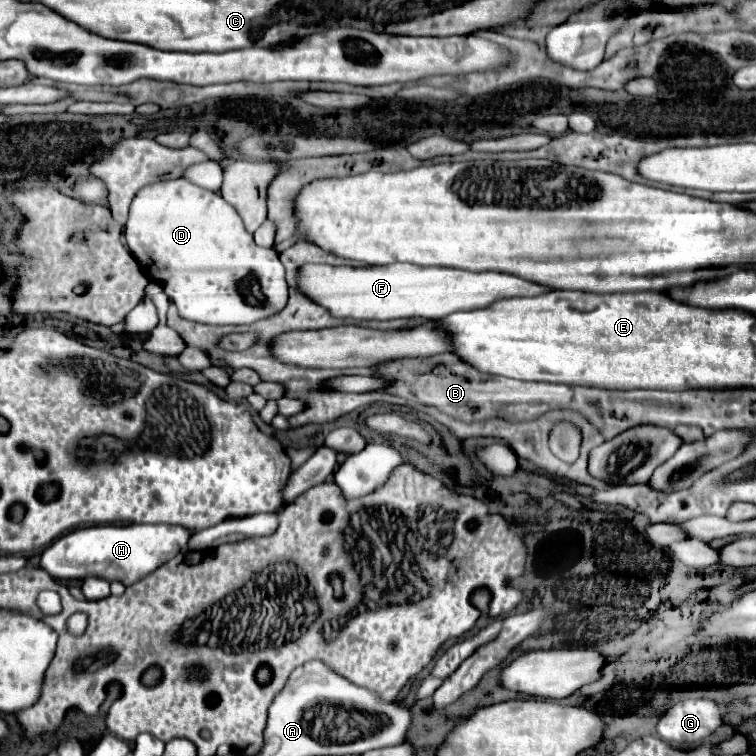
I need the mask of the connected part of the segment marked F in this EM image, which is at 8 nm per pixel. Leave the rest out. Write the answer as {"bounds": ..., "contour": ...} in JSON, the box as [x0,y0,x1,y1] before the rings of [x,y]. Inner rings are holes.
{"bounds":[298,262,530,320],"contour":[[[400,262],[390,266],[306,264],[306,268],[298,272],[298,288],[302,288],[304,296],[310,296],[310,300],[326,308],[334,318],[352,320],[394,320],[412,316],[440,320],[456,310],[476,310],[500,298],[526,296],[526,282],[530,280],[506,272],[468,272]]]}

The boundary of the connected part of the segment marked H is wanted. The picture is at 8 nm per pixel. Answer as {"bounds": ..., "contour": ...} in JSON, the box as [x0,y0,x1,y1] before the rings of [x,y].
{"bounds":[40,524,194,586],"contour":[[[170,524],[78,528],[48,546],[40,558],[40,566],[58,580],[82,580],[86,576],[98,576],[104,580],[118,580],[128,586],[166,564],[166,560],[178,552],[186,552],[192,536],[194,532],[190,528]]]}

